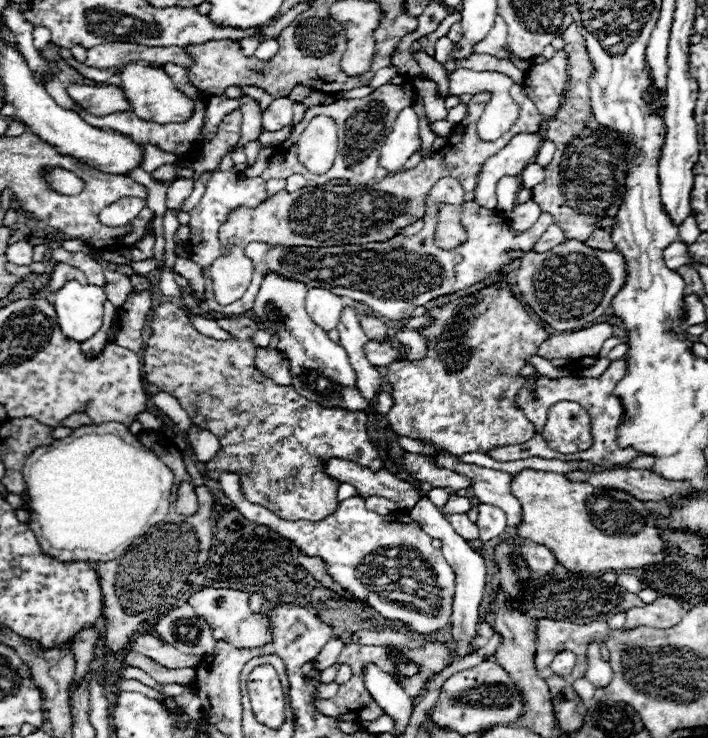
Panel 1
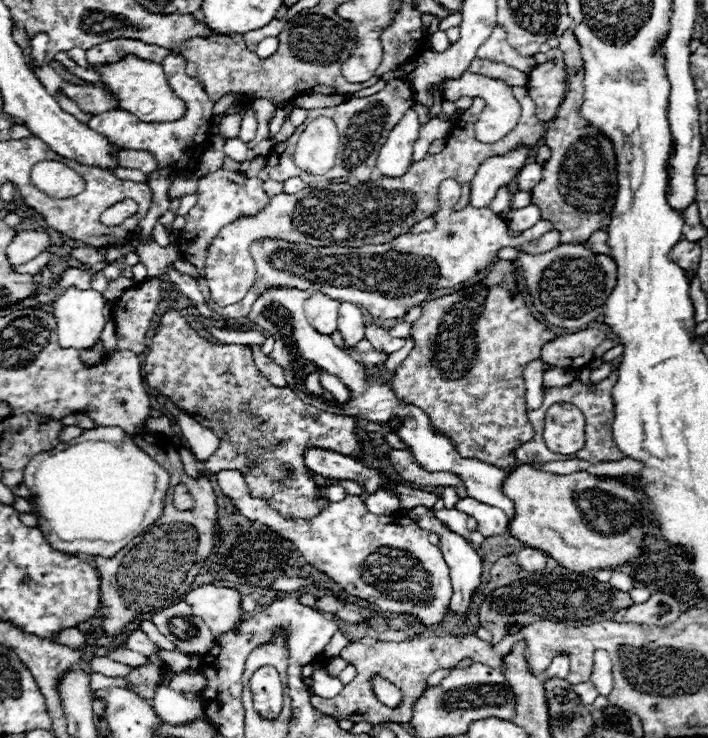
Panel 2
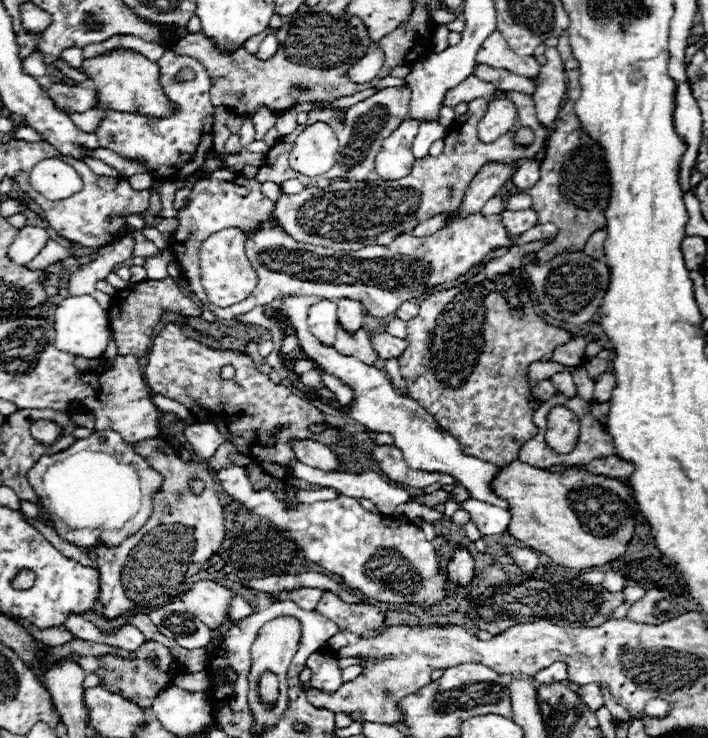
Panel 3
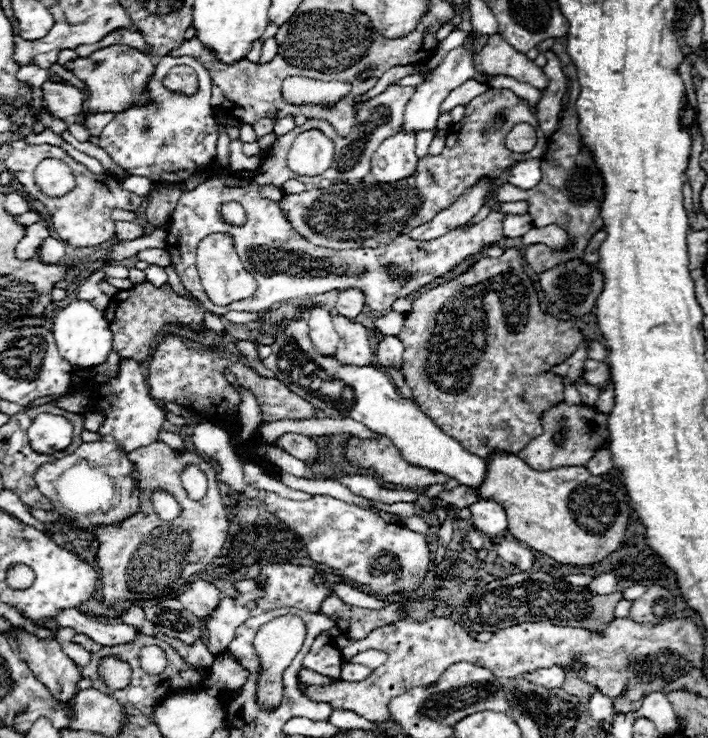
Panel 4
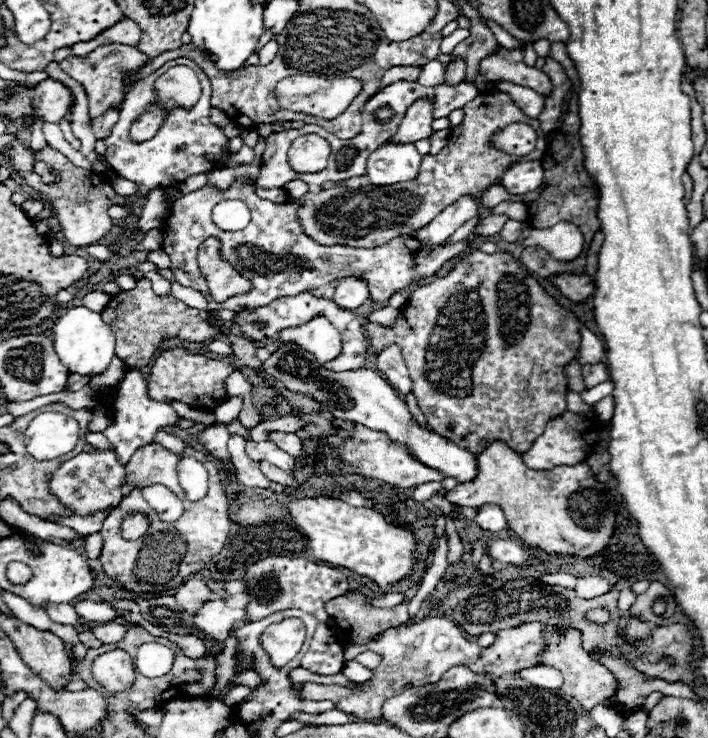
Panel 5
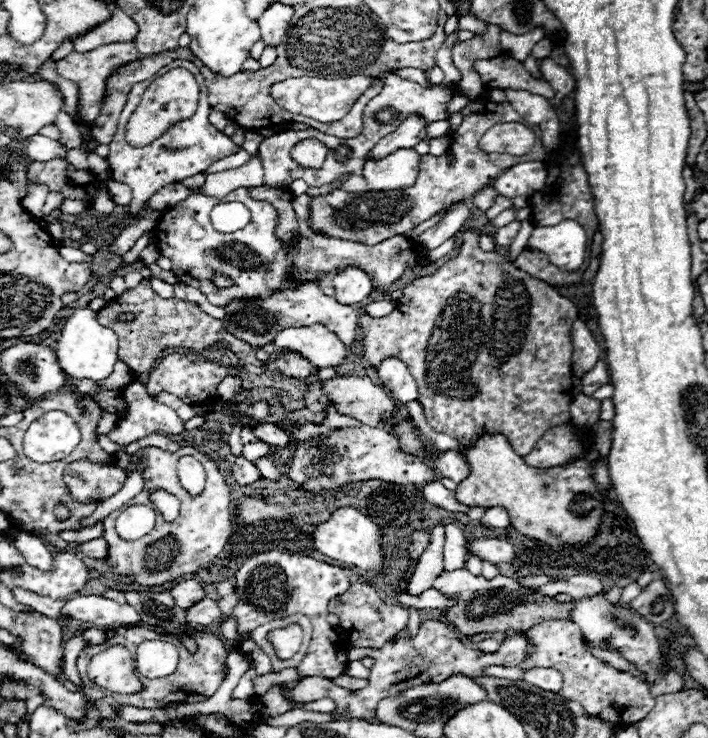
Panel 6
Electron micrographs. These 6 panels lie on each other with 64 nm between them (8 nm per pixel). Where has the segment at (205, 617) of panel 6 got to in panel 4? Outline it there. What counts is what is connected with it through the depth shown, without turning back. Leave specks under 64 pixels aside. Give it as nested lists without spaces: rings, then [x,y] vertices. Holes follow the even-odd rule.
[[[234,598],[222,600],[222,608],[218,608],[218,612],[214,612],[214,616],[204,622],[210,642],[208,650],[212,654],[222,652],[234,638],[234,628],[238,628],[238,624],[242,624],[248,618],[250,618],[248,606],[238,606]]]

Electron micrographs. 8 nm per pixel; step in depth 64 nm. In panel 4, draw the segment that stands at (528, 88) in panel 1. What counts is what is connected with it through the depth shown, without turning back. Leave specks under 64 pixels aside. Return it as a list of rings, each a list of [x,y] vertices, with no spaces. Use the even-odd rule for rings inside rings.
[[[552,50],[544,52],[544,56],[548,62],[542,70],[544,70],[544,76],[548,78],[548,86],[540,92],[540,100],[536,106],[536,118],[538,118],[540,130],[546,136],[552,136],[554,130],[558,128],[558,120],[562,112],[562,98],[568,92],[568,78],[562,70],[562,62]]]

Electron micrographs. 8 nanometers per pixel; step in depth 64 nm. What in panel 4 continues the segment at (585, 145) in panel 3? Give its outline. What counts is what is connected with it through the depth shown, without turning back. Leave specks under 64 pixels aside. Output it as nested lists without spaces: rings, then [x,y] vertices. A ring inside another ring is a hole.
[[[562,36],[552,46],[556,56],[562,60],[562,66],[564,66],[564,72],[570,80],[570,86],[568,86],[568,104],[560,114],[558,130],[548,138],[548,150],[542,156],[542,164],[544,164],[542,166],[542,180],[532,190],[520,190],[520,188],[512,188],[510,184],[502,184],[502,186],[498,186],[498,192],[496,192],[498,202],[528,200],[533,225],[535,227],[544,227],[550,224],[562,226],[568,234],[568,240],[574,246],[568,252],[556,252],[556,250],[550,250],[546,245],[527,246],[524,250],[524,258],[534,272],[544,272],[546,268],[552,268],[554,264],[568,260],[568,258],[582,258],[584,248],[586,248],[588,240],[592,238],[592,234],[604,228],[604,220],[600,218],[600,206],[604,200],[604,180],[600,176],[600,170],[596,168],[592,152],[584,146],[582,136],[578,132],[578,114],[574,110],[574,102],[580,94],[580,86],[576,80],[576,66],[566,52],[566,42],[568,42],[568,38]]]

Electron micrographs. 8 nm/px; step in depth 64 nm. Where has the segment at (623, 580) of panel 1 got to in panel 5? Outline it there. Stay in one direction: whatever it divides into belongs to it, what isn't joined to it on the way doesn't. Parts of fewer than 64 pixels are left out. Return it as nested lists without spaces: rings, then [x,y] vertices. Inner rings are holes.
[[[586,576],[586,578],[578,578],[578,584],[576,584],[574,590],[582,598],[594,598],[594,596],[600,596],[600,594],[610,592],[612,588],[610,588],[608,578],[602,578],[602,576]]]

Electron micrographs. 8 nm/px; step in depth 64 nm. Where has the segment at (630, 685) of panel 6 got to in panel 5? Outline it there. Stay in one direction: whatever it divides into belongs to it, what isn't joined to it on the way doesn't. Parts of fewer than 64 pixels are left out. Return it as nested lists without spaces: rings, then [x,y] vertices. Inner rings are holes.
[[[570,628],[566,636],[558,638],[558,636],[550,636],[550,648],[540,656],[542,664],[554,666],[564,674],[564,686],[562,692],[566,692],[568,696],[574,696],[582,708],[590,710],[596,702],[604,702],[608,706],[616,706],[616,690],[618,690],[618,680],[616,676],[602,664],[594,662],[588,652],[582,648],[582,638],[580,638],[580,630]]]

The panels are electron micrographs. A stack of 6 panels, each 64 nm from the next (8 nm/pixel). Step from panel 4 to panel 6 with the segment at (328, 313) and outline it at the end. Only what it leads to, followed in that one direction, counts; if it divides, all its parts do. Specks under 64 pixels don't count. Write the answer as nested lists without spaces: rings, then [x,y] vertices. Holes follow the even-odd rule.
[[[312,324],[312,326],[302,326],[302,328],[286,328],[278,334],[280,334],[280,344],[278,344],[278,338],[274,340],[274,344],[278,348],[298,350],[310,362],[314,360],[314,364],[318,368],[336,366],[336,364],[346,362],[346,346],[324,324]]]

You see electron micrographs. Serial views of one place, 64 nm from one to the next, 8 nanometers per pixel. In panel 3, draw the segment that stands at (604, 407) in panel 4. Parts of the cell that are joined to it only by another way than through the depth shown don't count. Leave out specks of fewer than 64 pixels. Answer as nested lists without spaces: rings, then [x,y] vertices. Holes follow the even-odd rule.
[[[612,372],[600,374],[596,384],[594,384],[594,400],[608,402],[610,394],[612,394],[612,388],[614,388],[614,374]]]

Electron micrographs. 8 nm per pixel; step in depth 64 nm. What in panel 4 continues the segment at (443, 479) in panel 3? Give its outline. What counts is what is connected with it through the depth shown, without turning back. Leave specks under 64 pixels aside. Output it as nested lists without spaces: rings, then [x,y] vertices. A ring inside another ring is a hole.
[[[379,435],[376,439],[362,439],[358,436],[352,436],[344,444],[344,449],[346,456],[353,465],[362,468],[372,468],[372,470],[376,470],[376,474],[382,480],[392,482],[392,484],[402,484],[404,488],[426,488],[430,484],[446,484],[450,480],[446,474],[406,464],[402,460],[402,456],[400,456],[400,450],[383,435]]]

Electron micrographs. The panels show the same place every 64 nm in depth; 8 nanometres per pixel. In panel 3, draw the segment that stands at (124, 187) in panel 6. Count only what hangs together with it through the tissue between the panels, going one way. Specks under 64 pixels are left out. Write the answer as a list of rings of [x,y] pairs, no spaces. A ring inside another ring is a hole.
[[[149,173],[135,174],[127,180],[135,190],[150,189],[154,182],[153,176]]]

